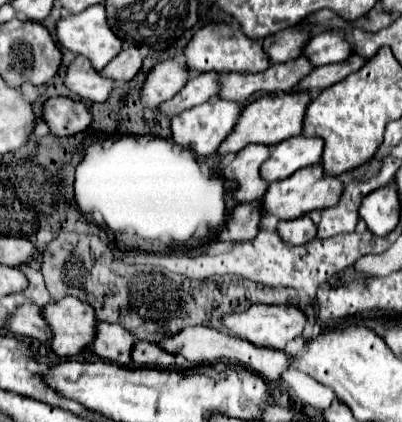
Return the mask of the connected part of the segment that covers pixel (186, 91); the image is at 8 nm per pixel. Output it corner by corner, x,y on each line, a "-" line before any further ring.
203,72
203,74
189,78
185,88
179,94
175,94
175,98
159,106
161,112
165,112
167,116
175,116
187,108
213,100
215,96
219,96
219,90
221,90
219,76
221,74
215,74
215,72

